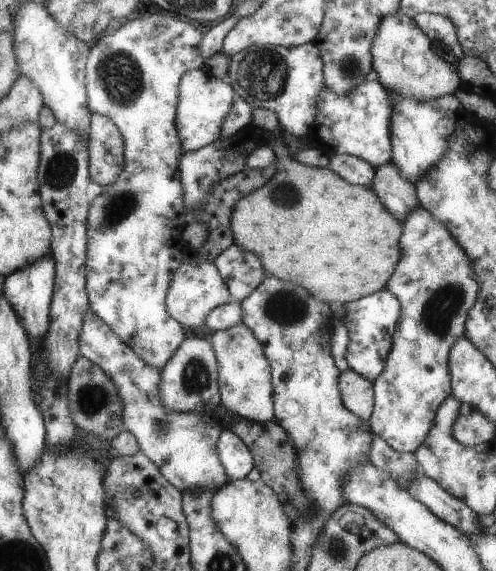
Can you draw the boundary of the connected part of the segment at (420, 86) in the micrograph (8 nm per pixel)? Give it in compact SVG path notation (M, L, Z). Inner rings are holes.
M400 11L386 15L379 22L371 55L373 56L374 78L387 90L395 91L401 97L417 101L429 101L444 95L454 95L461 86L458 66L446 62L433 49L426 33Z

